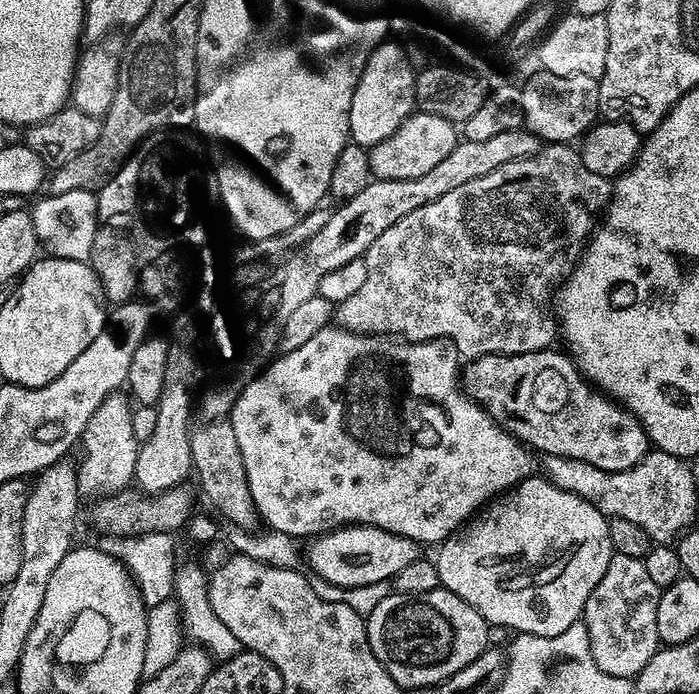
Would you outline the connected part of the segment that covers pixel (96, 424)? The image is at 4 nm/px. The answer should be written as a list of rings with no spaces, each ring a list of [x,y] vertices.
[[[113,394],[94,410],[90,422],[86,426],[82,437],[82,448],[84,453],[80,456],[78,467],[76,468],[77,490],[81,497],[92,496],[91,498],[103,498],[118,492],[123,492],[133,483],[136,472],[136,454],[138,451],[138,441],[132,426],[133,409],[128,409],[129,401],[123,400],[123,395]]]

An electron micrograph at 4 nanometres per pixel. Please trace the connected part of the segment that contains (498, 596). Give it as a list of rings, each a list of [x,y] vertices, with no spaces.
[[[533,474],[527,480],[521,480],[516,487],[509,488],[499,498],[491,501],[463,529],[463,532],[465,532],[461,540],[449,538],[443,541],[438,548],[440,553],[434,556],[434,563],[438,570],[440,587],[445,588],[448,592],[458,594],[458,598],[462,598],[467,604],[474,606],[474,610],[478,610],[478,614],[482,614],[482,618],[487,620],[489,625],[496,626],[496,624],[501,624],[504,628],[513,628],[513,633],[526,636],[557,636],[562,634],[562,630],[566,630],[583,617],[586,602],[590,598],[590,594],[594,594],[594,586],[598,586],[598,582],[602,582],[602,574],[606,574],[606,566],[610,566],[614,549],[610,542],[609,517],[605,516],[599,508],[595,508],[586,498],[582,498],[573,492],[562,490],[558,486],[554,486],[551,480],[539,475]]]

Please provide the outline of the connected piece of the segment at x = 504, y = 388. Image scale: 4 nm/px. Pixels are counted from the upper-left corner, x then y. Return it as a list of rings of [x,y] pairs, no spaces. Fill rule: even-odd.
[[[556,351],[527,352],[521,356],[480,356],[467,365],[467,387],[476,403],[484,405],[488,413],[517,440],[537,453],[544,452],[545,457],[574,458],[607,472],[633,468],[639,460],[644,459],[650,448],[648,435],[639,420],[627,408],[611,398],[605,398],[602,392],[589,384],[569,355]]]

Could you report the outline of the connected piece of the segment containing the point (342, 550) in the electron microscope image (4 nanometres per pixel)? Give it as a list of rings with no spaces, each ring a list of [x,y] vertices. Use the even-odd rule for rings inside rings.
[[[349,526],[325,532],[315,537],[311,544],[308,560],[316,571],[315,575],[339,588],[357,588],[383,580],[391,581],[399,572],[406,570],[410,562],[422,556],[421,545],[410,538],[367,526]]]

